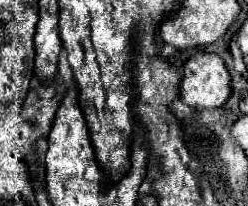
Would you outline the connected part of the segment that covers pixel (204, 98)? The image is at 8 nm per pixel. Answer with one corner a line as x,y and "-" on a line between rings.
198,52
184,64
180,98
190,108
218,108
230,98
230,74
218,54

